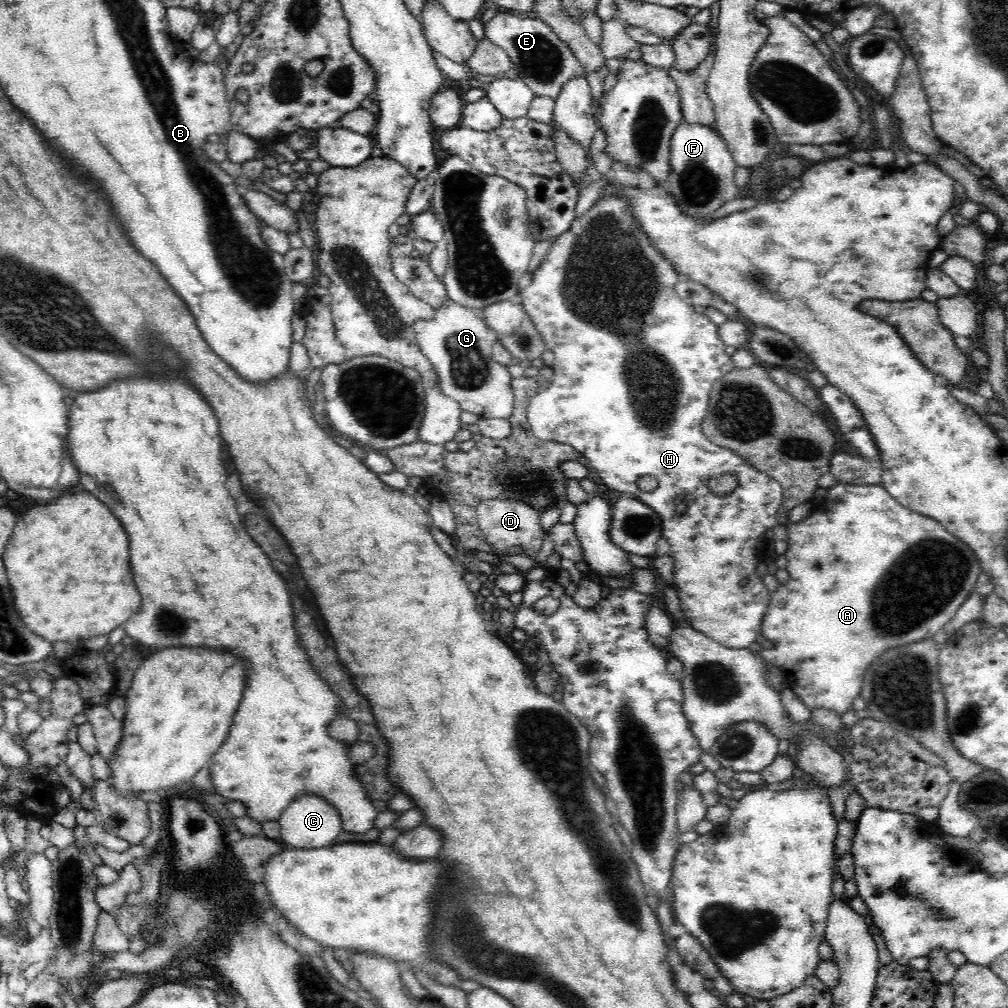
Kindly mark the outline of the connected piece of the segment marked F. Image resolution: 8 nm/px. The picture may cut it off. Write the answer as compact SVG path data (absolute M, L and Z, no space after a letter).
M683 121L676 126L670 140L670 169L667 181L676 204L686 216L707 218L722 204L738 198L734 179L737 164L725 140L712 125L690 124Z

